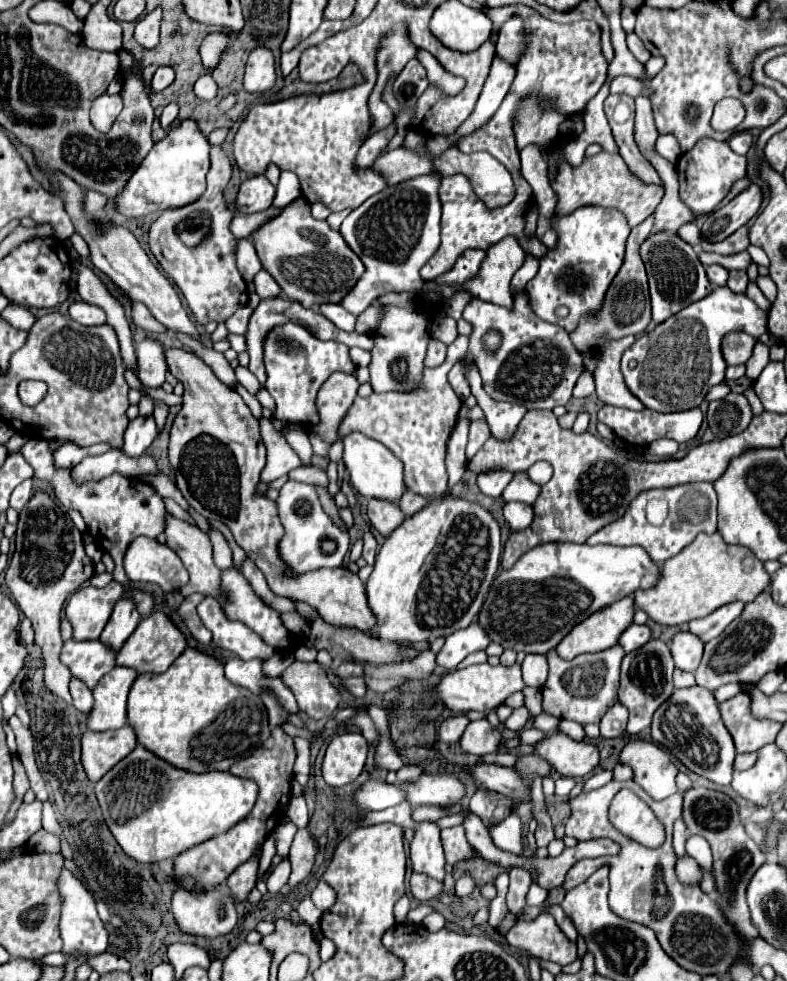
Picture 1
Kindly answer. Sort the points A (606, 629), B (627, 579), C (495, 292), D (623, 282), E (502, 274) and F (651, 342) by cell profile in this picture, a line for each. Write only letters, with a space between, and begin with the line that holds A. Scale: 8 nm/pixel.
A
B
C E
D
F

